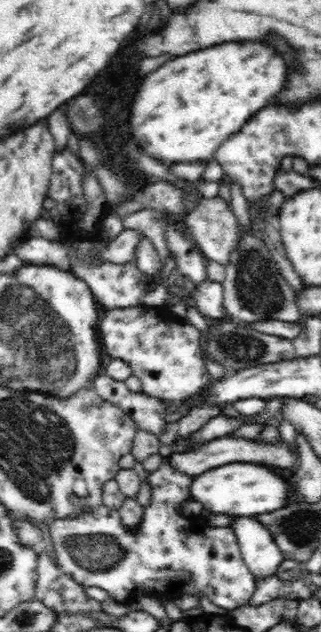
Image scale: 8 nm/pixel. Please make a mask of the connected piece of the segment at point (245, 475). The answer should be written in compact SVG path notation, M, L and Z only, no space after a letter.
M233 462L194 476L190 501L199 501L209 512L228 516L253 517L284 508L289 503L289 483L269 466L253 462Z

